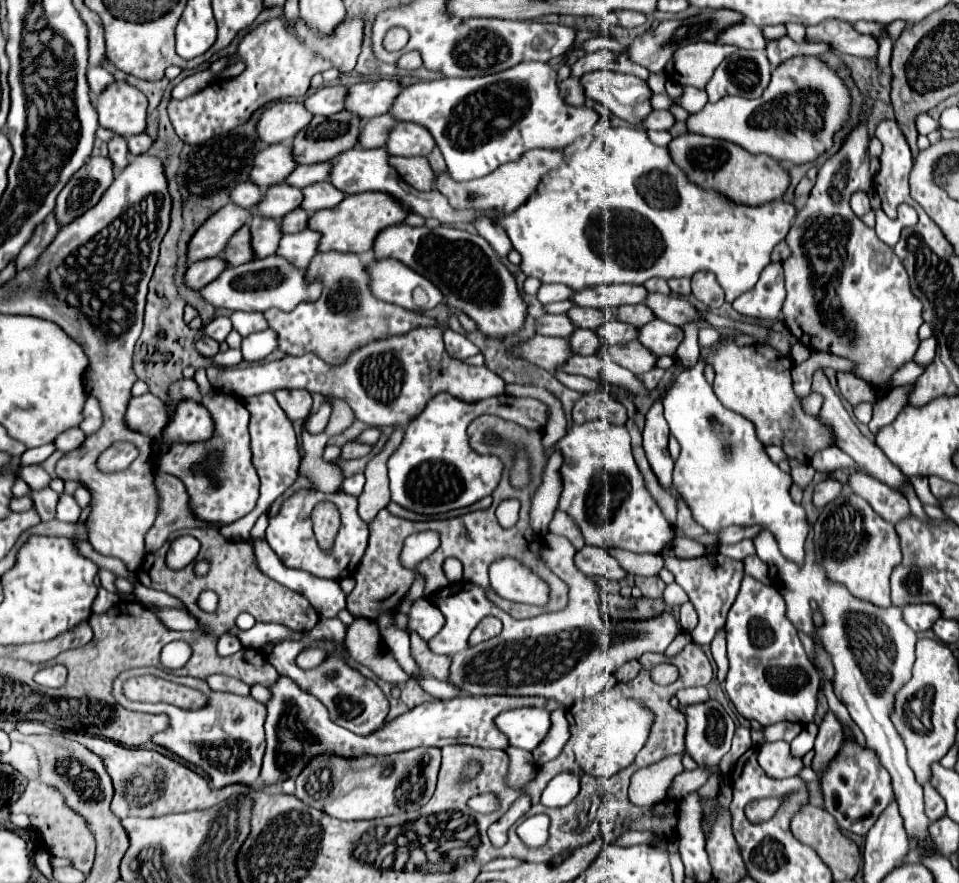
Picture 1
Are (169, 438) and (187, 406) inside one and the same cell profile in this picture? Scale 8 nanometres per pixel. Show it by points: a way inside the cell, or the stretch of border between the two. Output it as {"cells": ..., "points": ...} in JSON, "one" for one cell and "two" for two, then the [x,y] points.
{"cells":"one","points":[[181,422]]}

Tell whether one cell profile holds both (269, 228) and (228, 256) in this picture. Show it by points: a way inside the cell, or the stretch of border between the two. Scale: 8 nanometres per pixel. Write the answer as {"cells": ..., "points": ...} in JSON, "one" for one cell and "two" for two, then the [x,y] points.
{"cells":"two","points":[[250,224],[250,243],[253,260]]}

